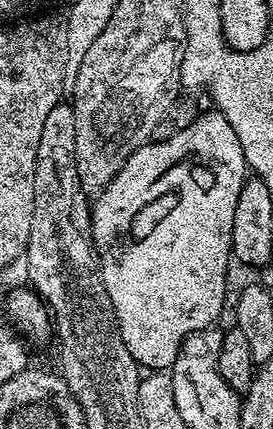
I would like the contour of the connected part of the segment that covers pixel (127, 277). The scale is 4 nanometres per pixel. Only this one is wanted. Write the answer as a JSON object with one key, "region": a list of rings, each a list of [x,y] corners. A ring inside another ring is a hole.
{"region":[[[209,109],[206,115],[198,117],[194,123],[186,125],[182,131],[177,131],[170,137],[169,143],[150,141],[143,144],[119,169],[119,173],[92,200],[91,214],[93,216],[93,244],[97,246],[97,256],[101,259],[101,276],[103,285],[107,285],[107,297],[111,297],[111,305],[115,309],[117,324],[123,337],[123,345],[131,353],[138,365],[145,369],[172,368],[175,357],[179,353],[181,343],[196,331],[214,326],[225,307],[225,278],[229,275],[232,252],[232,225],[234,224],[235,205],[239,193],[247,178],[247,164],[243,157],[243,149],[239,145],[239,137],[235,137],[235,129],[216,109]]]}

